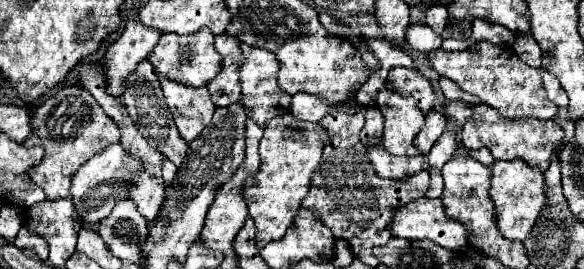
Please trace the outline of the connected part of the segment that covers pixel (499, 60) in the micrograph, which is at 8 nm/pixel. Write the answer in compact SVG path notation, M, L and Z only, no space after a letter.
M480 41L478 53L472 49L466 51L438 49L428 55L428 67L432 67L440 77L452 79L466 93L480 97L486 105L498 109L508 119L520 119L520 117L552 119L558 111L558 107L546 97L540 71L534 67L526 67L526 63L522 63L514 55L512 47L490 45L488 41Z

